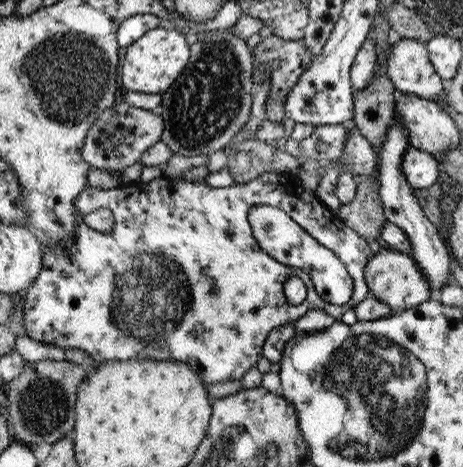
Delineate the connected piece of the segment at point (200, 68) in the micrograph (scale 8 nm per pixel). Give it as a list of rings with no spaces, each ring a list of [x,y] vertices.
[[[232,27],[208,31],[199,43],[191,44],[189,48],[192,56],[189,64],[185,66],[184,72],[174,81],[174,84],[161,94],[161,117],[165,121],[165,134],[161,137],[161,141],[166,143],[173,153],[188,157],[200,154],[211,155],[226,148],[250,118],[250,92],[254,86],[252,50],[248,48],[246,40],[238,38],[230,30]]]

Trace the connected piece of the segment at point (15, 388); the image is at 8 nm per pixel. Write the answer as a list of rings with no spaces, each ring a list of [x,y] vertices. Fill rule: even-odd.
[[[66,360],[26,363],[24,371],[6,385],[13,440],[34,447],[42,442],[53,445],[56,440],[64,438],[64,434],[72,431],[72,426],[76,424],[77,391],[86,378],[81,365]]]

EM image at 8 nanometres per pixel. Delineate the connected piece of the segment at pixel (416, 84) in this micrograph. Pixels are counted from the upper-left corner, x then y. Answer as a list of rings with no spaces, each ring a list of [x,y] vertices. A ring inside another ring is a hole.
[[[402,38],[390,46],[387,75],[394,88],[432,101],[442,101],[446,82],[437,73],[424,43]]]

